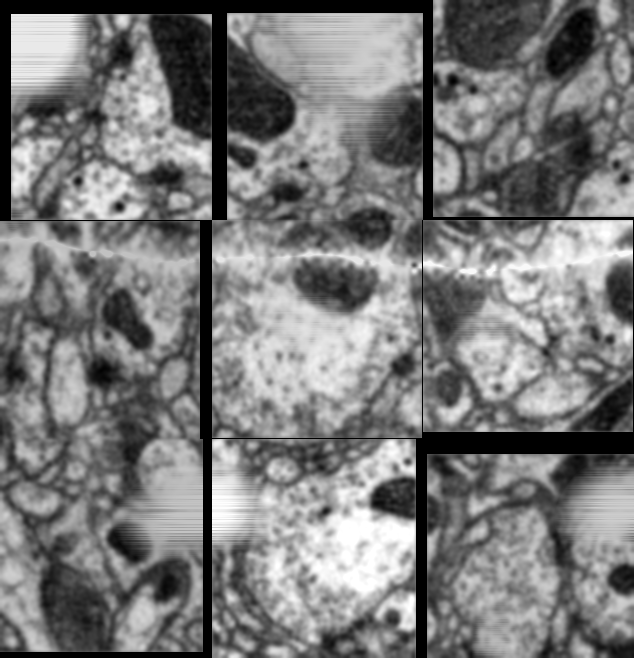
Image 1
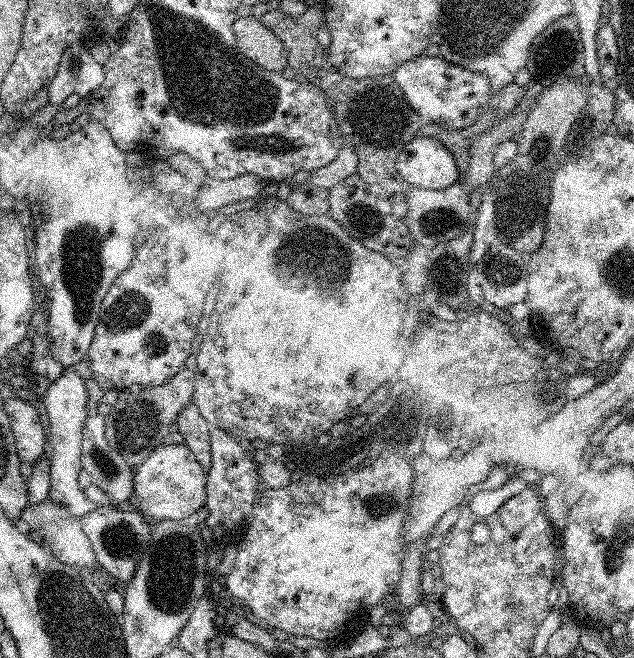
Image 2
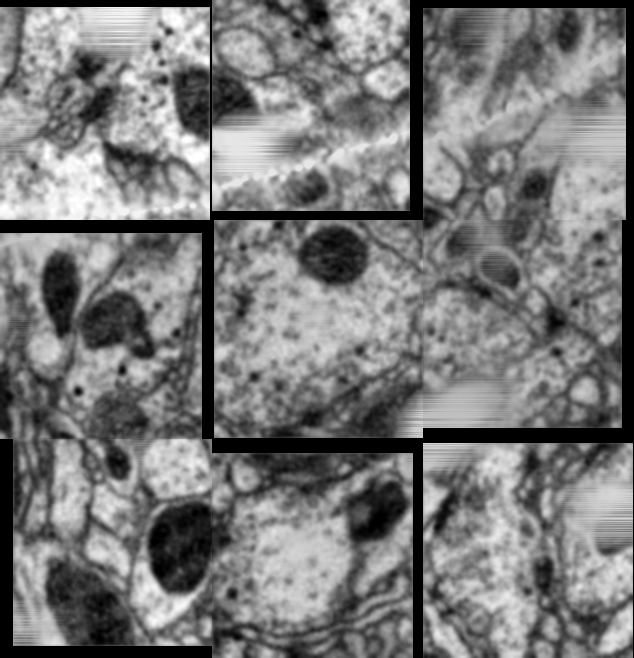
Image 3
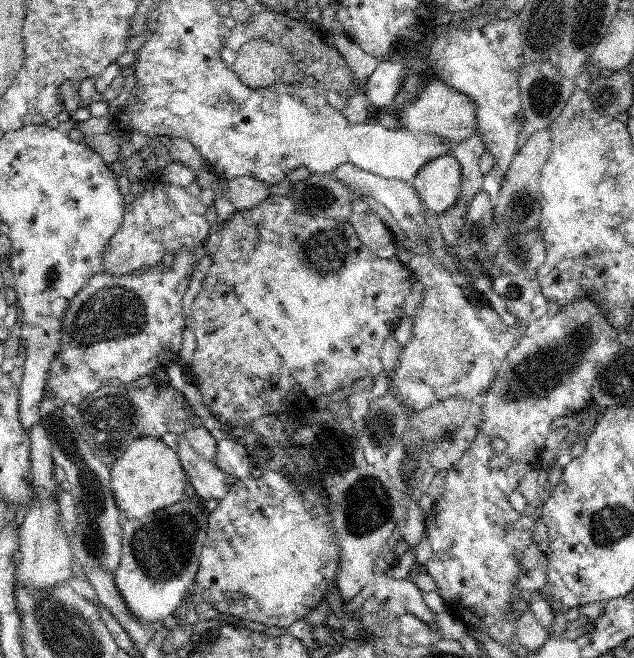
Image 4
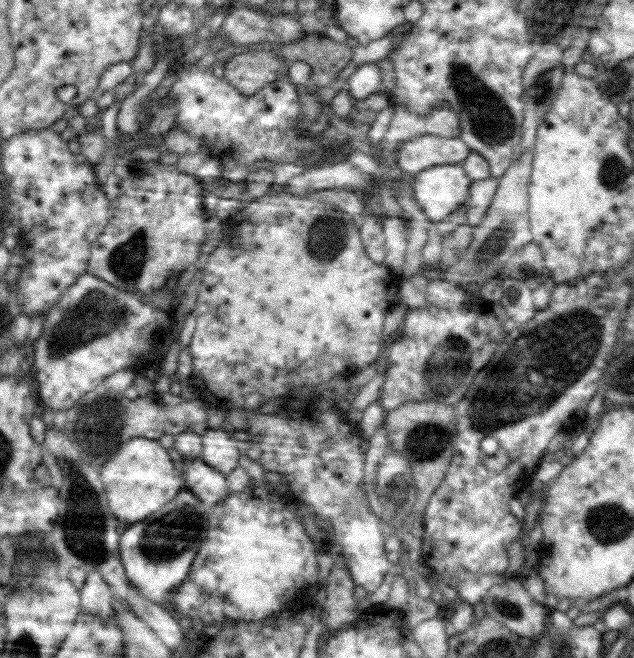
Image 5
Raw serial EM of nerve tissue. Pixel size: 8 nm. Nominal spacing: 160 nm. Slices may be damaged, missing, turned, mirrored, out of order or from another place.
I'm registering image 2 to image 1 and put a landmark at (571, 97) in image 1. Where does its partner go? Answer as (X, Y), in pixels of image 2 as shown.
(563, 96)

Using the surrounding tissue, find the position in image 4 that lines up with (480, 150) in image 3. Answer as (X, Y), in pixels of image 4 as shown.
(481, 148)

